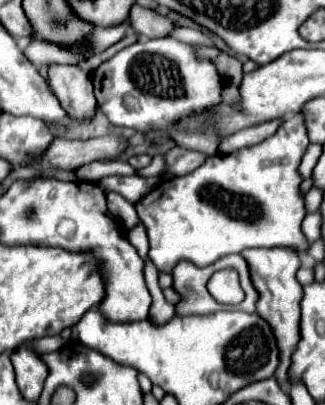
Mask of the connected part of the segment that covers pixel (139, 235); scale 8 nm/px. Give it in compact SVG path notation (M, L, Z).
M139 222L134 228L130 228L126 236L132 242L132 246L138 246L138 252L146 260L146 256L148 256L148 237L143 223Z

